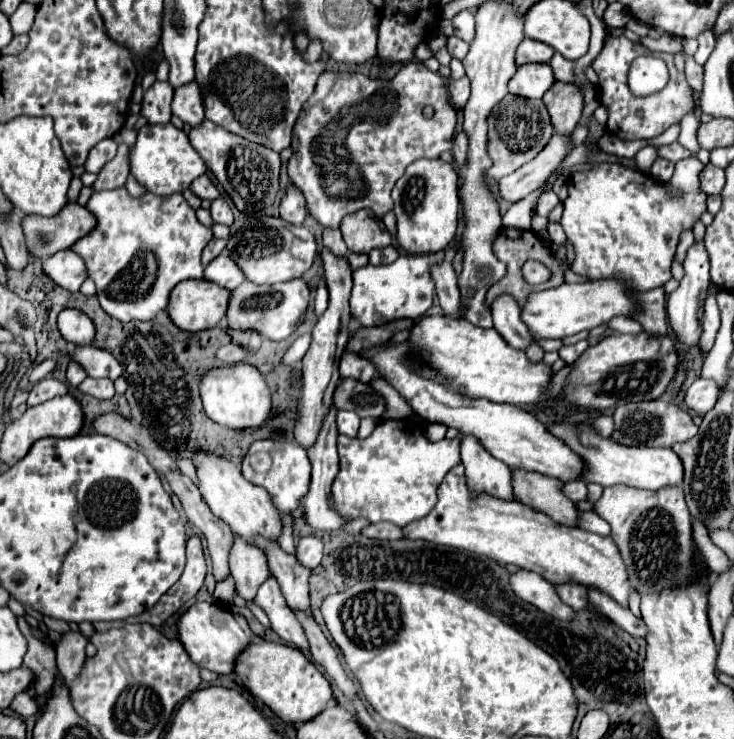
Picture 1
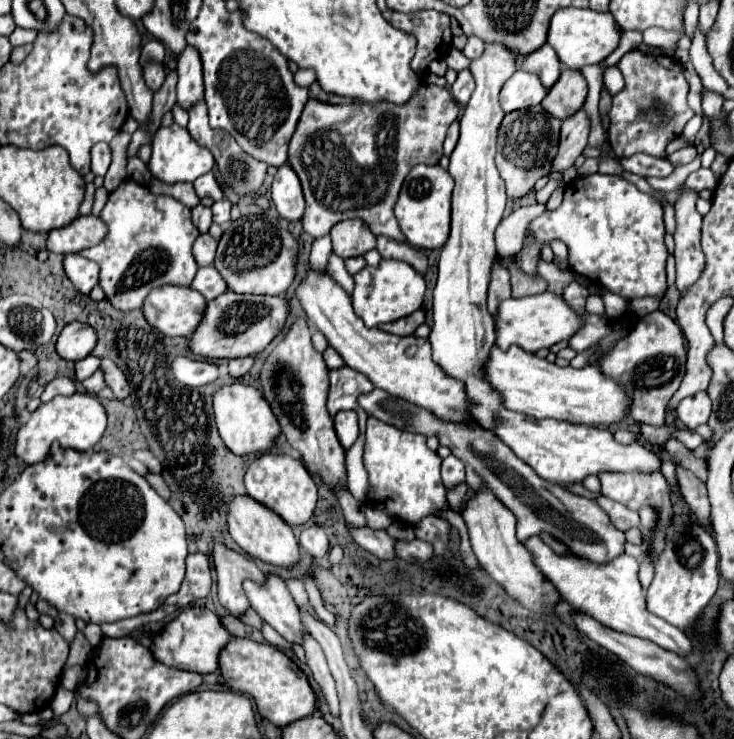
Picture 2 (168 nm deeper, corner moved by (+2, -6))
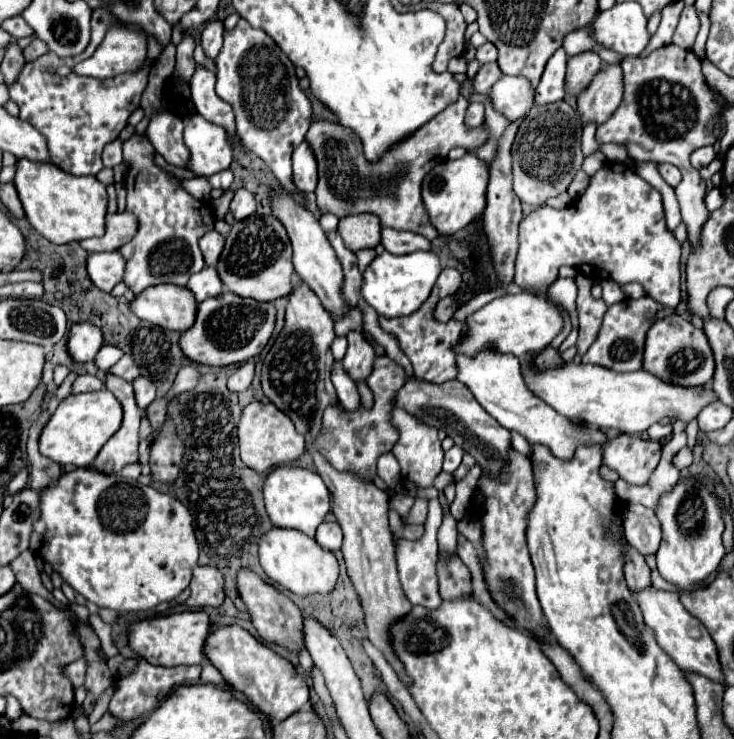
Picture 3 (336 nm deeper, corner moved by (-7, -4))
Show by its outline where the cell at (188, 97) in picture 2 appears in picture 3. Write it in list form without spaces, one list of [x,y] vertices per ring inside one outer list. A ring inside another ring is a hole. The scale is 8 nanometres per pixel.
[[[210,20],[202,32],[200,44],[208,58],[216,58],[222,48],[222,36],[224,36],[224,22],[222,20]]]

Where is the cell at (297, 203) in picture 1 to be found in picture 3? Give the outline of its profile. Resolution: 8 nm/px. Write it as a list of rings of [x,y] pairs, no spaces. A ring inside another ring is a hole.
[[[304,140],[292,154],[292,168],[294,168],[294,184],[300,192],[312,194],[318,182],[318,166],[308,140]]]

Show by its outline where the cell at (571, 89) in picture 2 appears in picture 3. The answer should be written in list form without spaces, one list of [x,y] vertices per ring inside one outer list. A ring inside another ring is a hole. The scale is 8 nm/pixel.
[[[596,52],[570,56],[568,68],[566,68],[566,92],[570,96],[578,96],[600,68],[602,68],[602,60]]]

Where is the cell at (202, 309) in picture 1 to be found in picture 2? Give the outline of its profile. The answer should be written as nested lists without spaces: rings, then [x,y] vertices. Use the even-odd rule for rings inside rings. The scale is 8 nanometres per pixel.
[[[161,286],[149,292],[143,314],[165,336],[191,336],[203,320],[207,300],[193,288]]]

